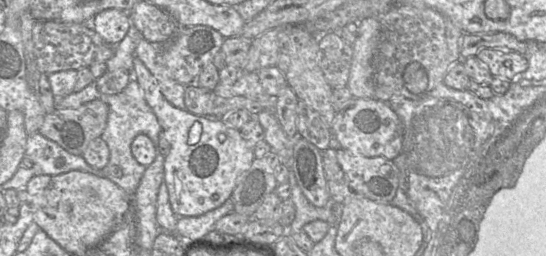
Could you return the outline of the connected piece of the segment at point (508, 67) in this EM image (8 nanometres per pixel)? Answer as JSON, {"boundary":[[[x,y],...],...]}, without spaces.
{"boundary":[[[486,48],[480,50],[476,57],[483,62],[493,76],[509,81],[528,68],[527,57],[516,51]]]}

